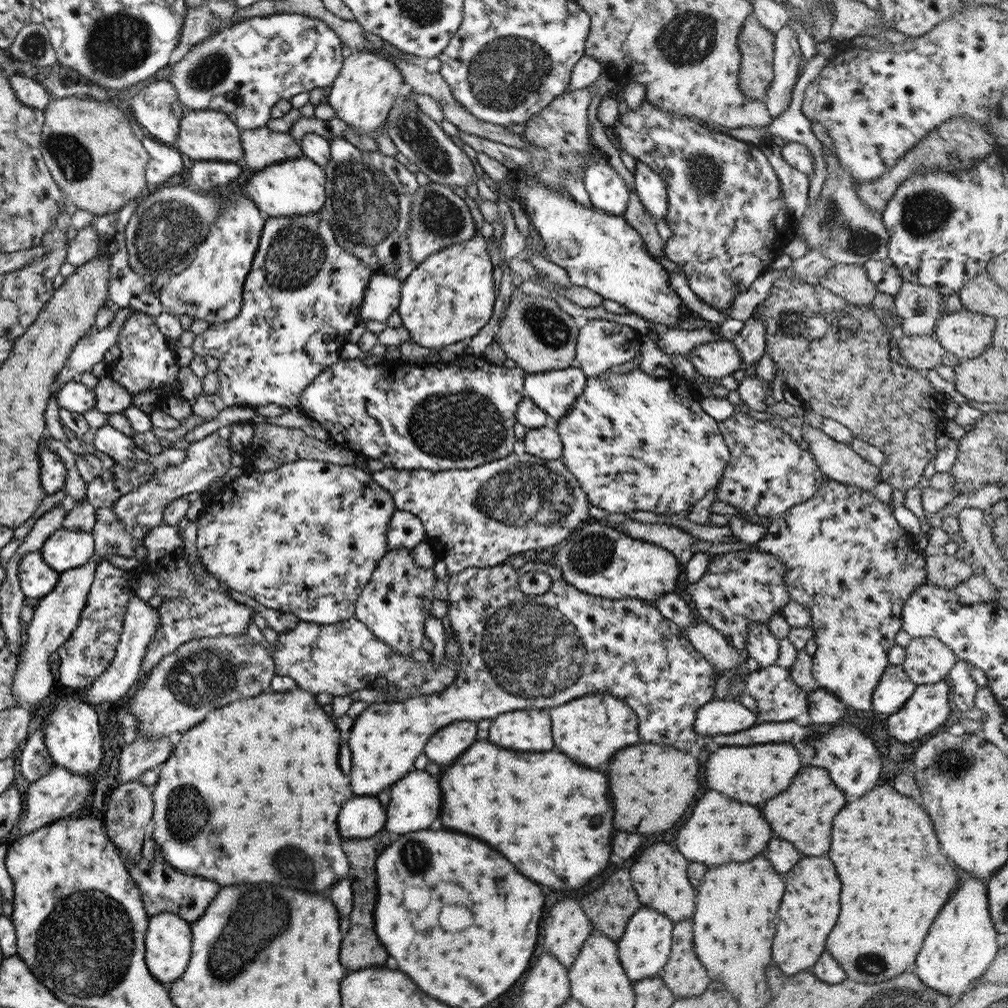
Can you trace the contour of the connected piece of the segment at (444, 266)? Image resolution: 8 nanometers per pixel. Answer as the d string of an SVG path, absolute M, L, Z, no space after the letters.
M466 196L463 201L474 222L474 235L462 243L450 244L431 253L401 282L396 311L411 341L423 348L437 349L475 336L485 326L493 309L494 259L488 255L485 238L480 233L484 218L472 198Z

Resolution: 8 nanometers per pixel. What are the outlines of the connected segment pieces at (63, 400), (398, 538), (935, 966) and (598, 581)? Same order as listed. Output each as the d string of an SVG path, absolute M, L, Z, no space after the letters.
M76 380L61 383L55 390L55 401L57 407L63 408L77 414L83 414L95 408L95 395L91 388L83 386Z
M395 509L387 525L385 546L388 551L407 549L410 551L425 539L421 521L410 512Z
M965 872L959 876L959 886L951 892L945 906L939 910L923 940L923 948L915 958L915 974L930 989L944 994L961 994L991 964L997 952L997 932L988 913L986 884Z
M588 521L574 530L568 538L569 542L557 551L552 560L560 568L563 580L579 592L611 600L636 598L653 606L659 594L678 592L679 582L683 579L683 566L678 558L659 546L631 538L617 528L606 527L595 521Z

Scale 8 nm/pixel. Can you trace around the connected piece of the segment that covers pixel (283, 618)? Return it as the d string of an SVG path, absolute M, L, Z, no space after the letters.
M224 589L223 593L225 593L226 597L233 599L233 601L246 605L258 612L259 616L265 620L267 626L270 626L277 634L295 628L295 625L299 622L298 618L291 613L283 613L267 608L253 600L250 596L247 596L247 594L241 594L241 592L235 592L235 590L231 589Z

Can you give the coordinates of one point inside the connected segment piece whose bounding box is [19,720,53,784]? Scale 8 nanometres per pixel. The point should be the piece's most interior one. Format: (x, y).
(34, 761)

